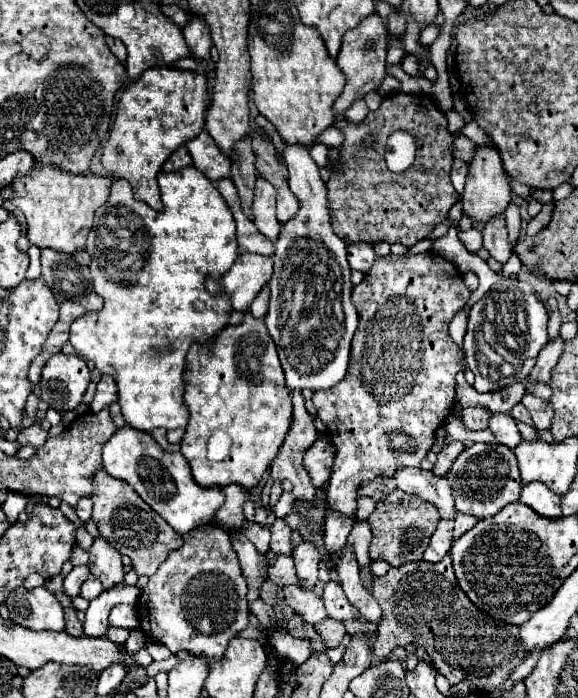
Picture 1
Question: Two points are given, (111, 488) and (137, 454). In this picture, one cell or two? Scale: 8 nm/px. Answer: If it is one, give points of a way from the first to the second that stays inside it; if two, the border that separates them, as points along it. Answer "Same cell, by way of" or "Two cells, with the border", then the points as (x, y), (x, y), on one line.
Two cells, with the border (103, 468), (108, 475), (121, 479), (128, 483), (130, 487), (133, 487), (134, 491), (178, 533)

